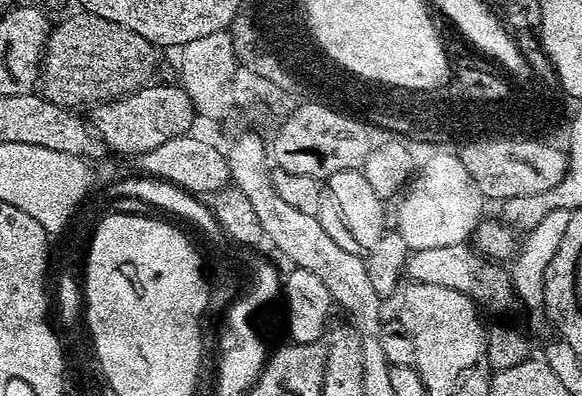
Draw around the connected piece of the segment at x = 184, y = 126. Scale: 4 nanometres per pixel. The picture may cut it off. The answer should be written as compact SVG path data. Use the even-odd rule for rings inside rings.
M155 85L143 86L114 102L101 102L90 111L89 125L110 153L112 150L115 154L144 154L165 144L165 140L173 140L188 133L192 129L190 126L197 122L193 100L183 91L182 85Z

